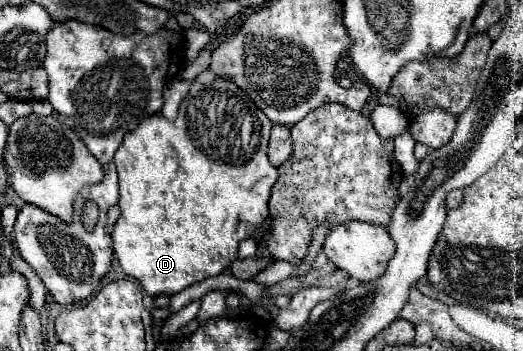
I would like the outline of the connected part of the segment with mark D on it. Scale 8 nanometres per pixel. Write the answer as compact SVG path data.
M215 79L209 85L199 85L199 83L191 85L187 97L179 105L177 119L169 121L161 113L155 113L155 115L145 117L135 131L125 135L121 149L117 149L117 153L113 157L113 163L115 163L117 173L119 173L119 203L117 203L117 207L121 211L119 219L113 225L113 233L111 233L113 251L115 251L115 257L121 263L121 269L129 277L135 277L149 295L161 295L161 293L175 295L175 293L183 291L185 287L189 287L189 285L193 285L193 283L197 283L205 277L223 273L229 267L229 263L237 257L239 241L251 237L255 233L255 229L259 229L265 223L265 219L269 217L267 203L269 203L271 187L277 181L277 169L267 159L267 141L269 141L271 127L273 127L273 123L265 117L265 113L233 81Z

